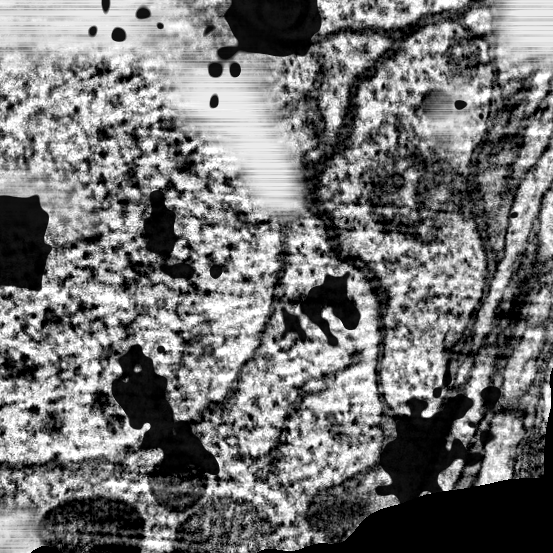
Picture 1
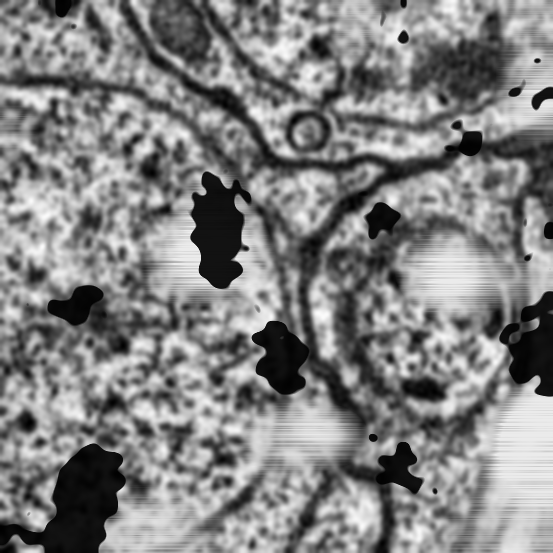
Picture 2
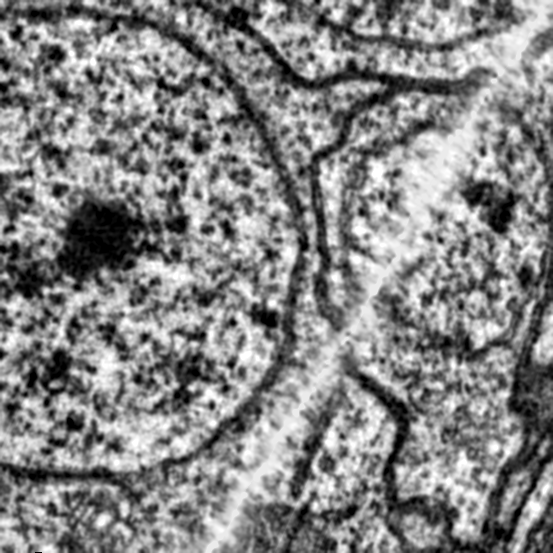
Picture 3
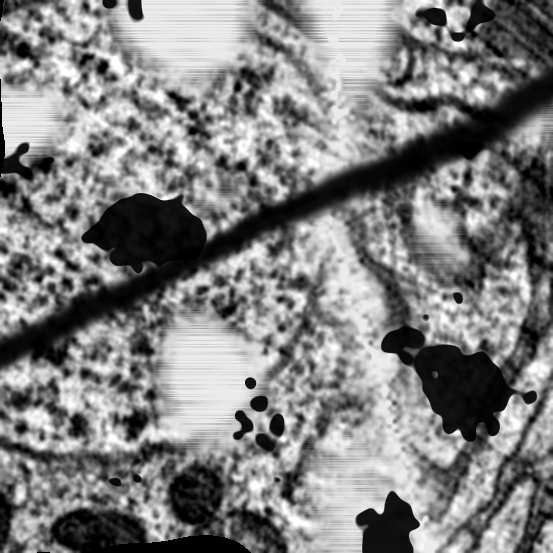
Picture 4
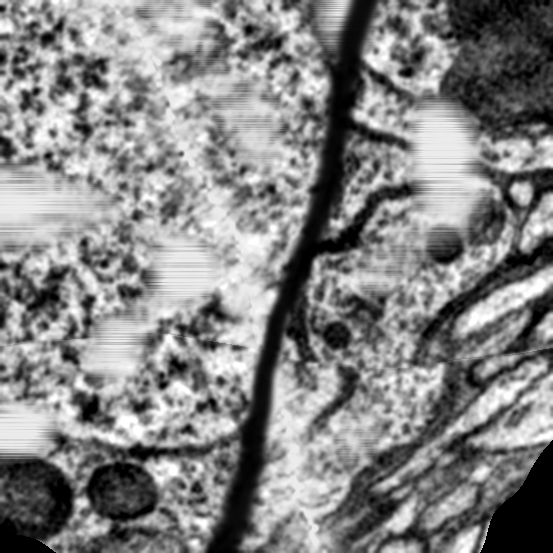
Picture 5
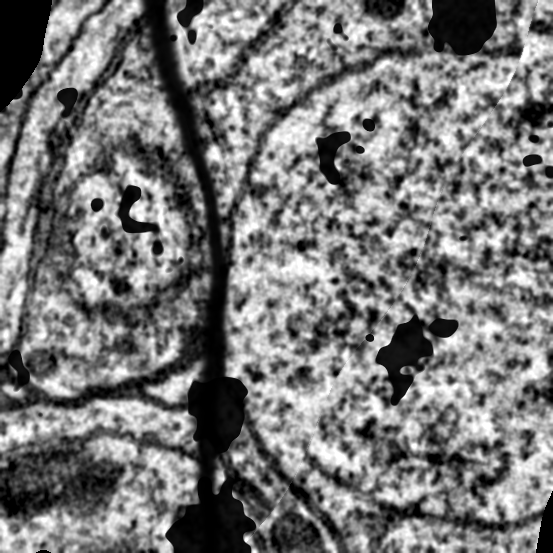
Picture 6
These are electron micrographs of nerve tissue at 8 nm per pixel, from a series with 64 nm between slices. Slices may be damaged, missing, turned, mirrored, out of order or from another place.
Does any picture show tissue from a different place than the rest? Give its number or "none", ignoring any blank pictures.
none

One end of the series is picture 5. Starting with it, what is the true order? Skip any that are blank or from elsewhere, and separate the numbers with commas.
5, 1, 4, 6, 2, 3

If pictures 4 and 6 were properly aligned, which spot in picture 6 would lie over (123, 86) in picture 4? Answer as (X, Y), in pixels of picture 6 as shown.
(468, 431)

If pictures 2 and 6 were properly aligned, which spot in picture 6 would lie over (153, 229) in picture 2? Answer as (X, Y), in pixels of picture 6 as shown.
(365, 352)

